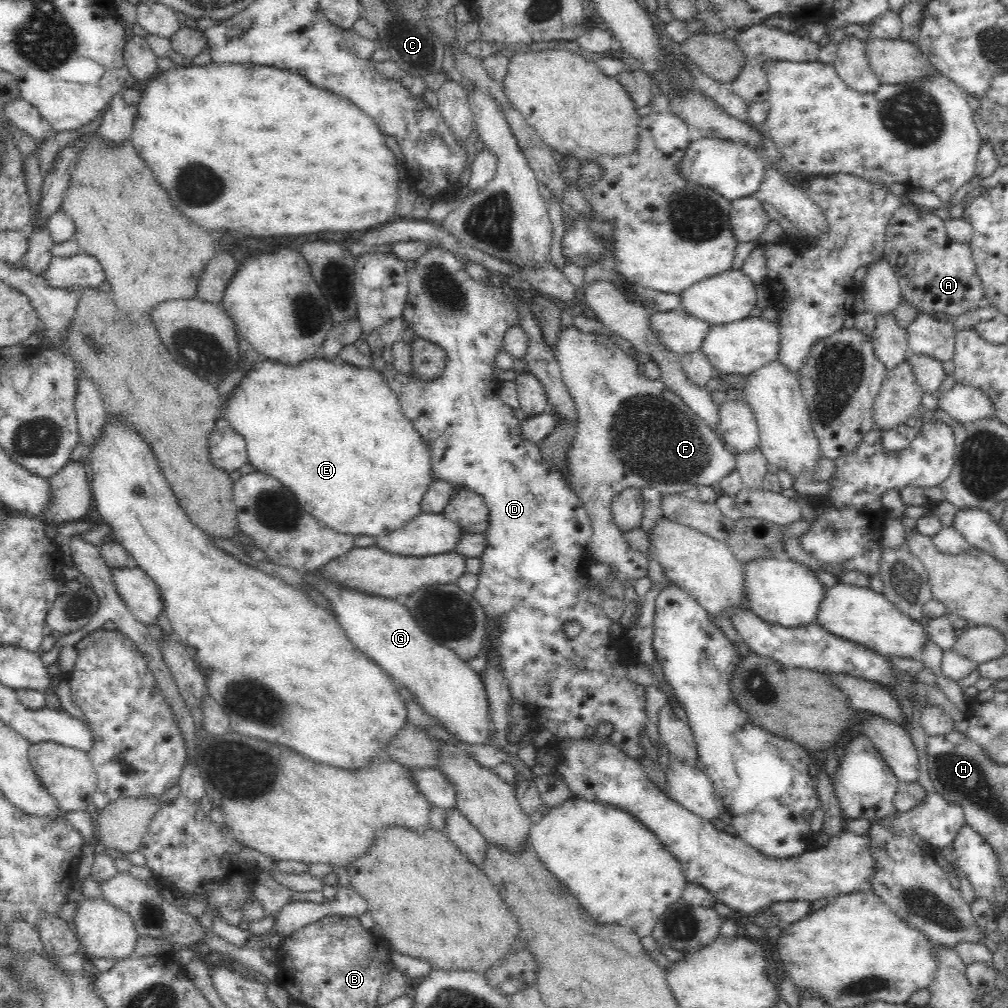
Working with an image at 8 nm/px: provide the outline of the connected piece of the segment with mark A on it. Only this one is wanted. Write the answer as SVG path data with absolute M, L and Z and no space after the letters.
M912 203L909 206L902 205L896 210L886 230L883 253L885 260L894 270L901 288L901 297L904 301L918 308L921 313L932 315L935 312L943 312L954 319L964 312L985 304L985 290L980 277L978 277L976 263L974 263L969 244L951 240L946 235L945 221L927 208Z

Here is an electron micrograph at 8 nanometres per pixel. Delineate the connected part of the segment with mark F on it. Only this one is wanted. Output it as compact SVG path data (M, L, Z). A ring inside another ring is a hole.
M574 326L564 328L555 348L555 357L563 383L576 403L576 434L567 454L570 481L592 521L590 550L595 560L615 566L623 578L647 576L648 561L643 552L634 550L622 537L621 528L613 520L610 498L624 488L655 488L660 493L679 493L693 486L716 487L735 470L736 459L714 431L660 379L648 379L639 374L637 362L610 342L606 336L584 333Z

